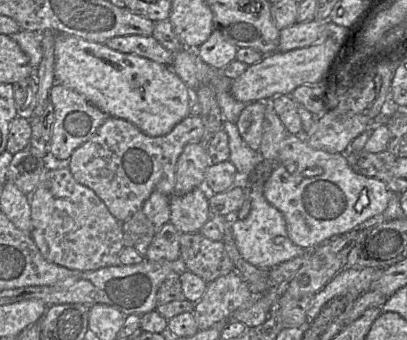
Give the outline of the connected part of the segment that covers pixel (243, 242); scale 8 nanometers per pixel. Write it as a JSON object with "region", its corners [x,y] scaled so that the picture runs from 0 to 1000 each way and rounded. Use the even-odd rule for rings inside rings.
{"region":[[[649,529],[619,538],[614,624],[597,647],[570,641],[570,676],[592,753],[622,782],[641,794],[661,794],[688,774],[747,750],[752,735],[722,718],[710,700],[695,629],[649,579],[649,541]]]}

